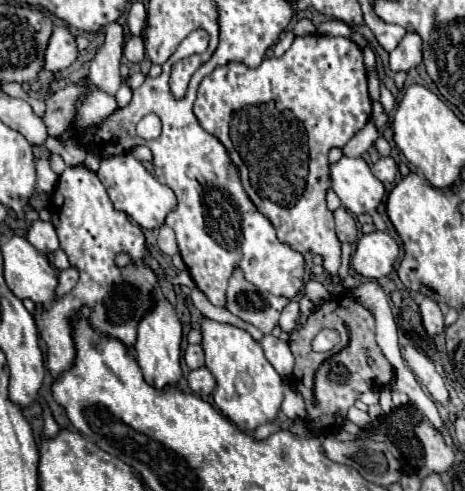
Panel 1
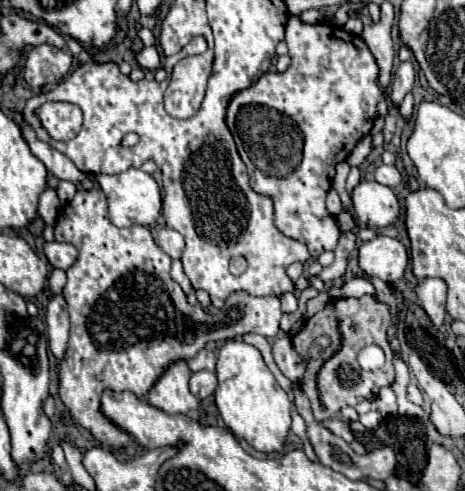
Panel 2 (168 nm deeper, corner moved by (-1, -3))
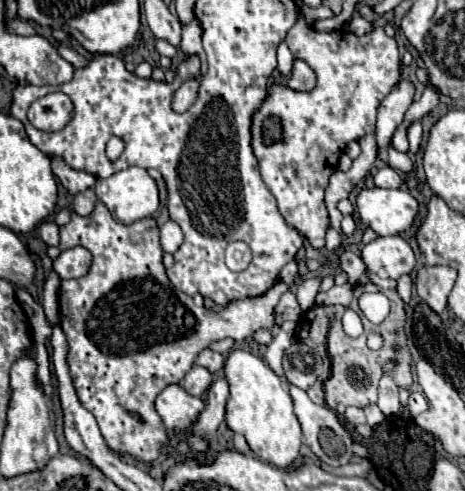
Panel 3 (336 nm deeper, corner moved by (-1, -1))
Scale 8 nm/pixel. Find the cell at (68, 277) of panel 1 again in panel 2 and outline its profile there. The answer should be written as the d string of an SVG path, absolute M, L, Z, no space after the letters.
M58 294L50 298L48 310L46 310L46 332L48 332L48 346L50 352L56 358L56 372L60 370L60 362L68 348L68 314L66 314L66 300Z

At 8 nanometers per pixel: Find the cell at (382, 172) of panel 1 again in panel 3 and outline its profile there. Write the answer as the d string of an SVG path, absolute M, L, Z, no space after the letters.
M382 166L376 174L374 174L374 184L380 188L398 188L402 184L400 174L390 168L390 166Z

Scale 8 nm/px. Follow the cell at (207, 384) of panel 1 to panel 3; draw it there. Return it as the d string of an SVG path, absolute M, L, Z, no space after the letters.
M192 366L190 372L184 376L184 380L180 384L188 394L202 396L210 388L212 380L214 380L214 376L212 376L210 370L206 370L202 366Z

